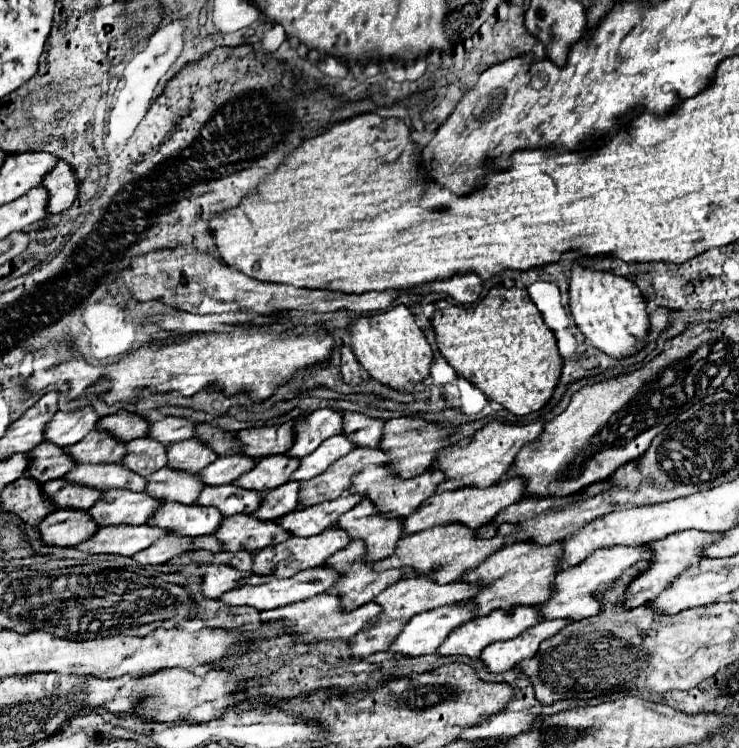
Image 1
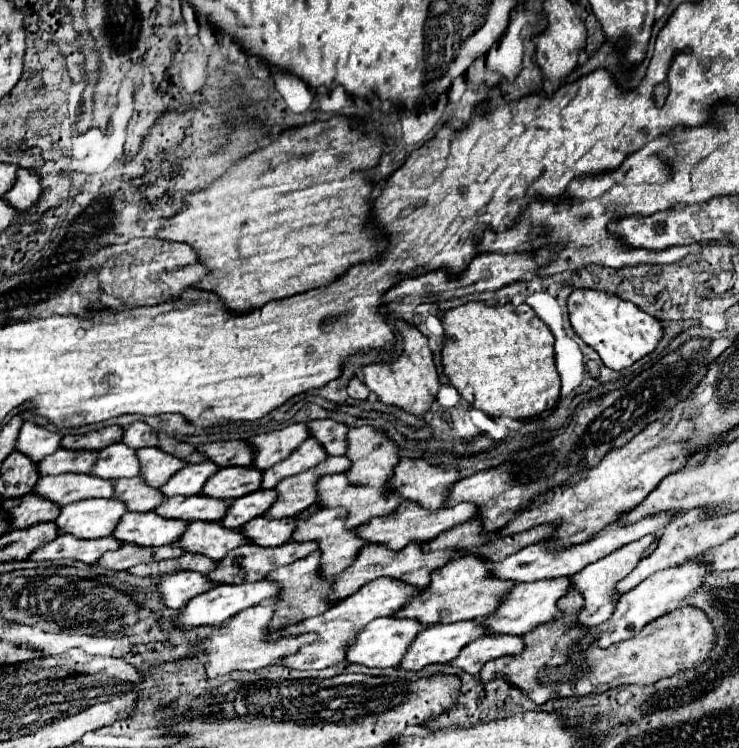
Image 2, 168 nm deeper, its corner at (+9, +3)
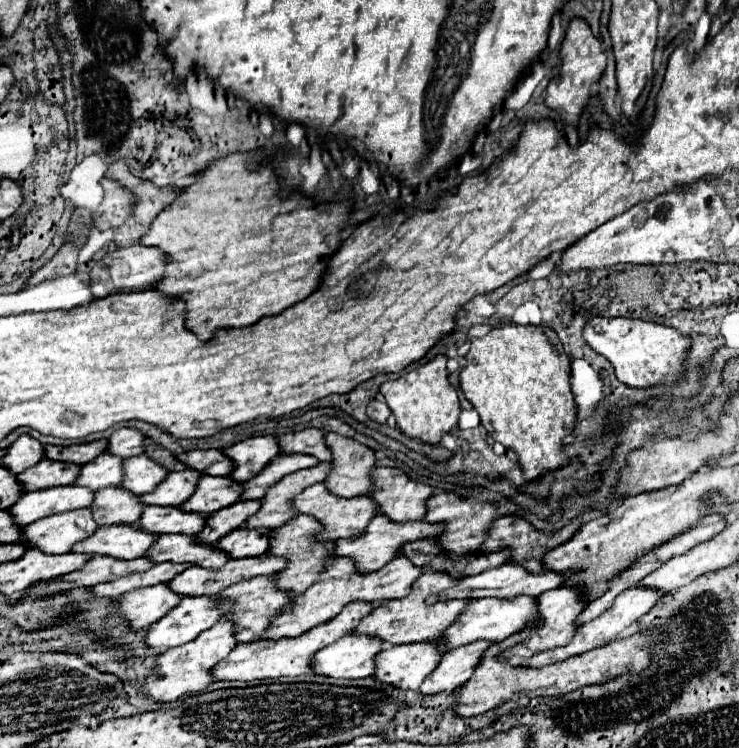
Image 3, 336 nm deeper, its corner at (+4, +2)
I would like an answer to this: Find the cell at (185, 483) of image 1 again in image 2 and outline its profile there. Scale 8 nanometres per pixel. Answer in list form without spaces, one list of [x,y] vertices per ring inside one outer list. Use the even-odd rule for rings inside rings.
[[[140,476],[136,478],[120,478],[114,482],[114,496],[122,502],[126,502],[128,510],[154,510],[160,502],[164,502],[164,494],[160,494],[160,488],[148,486]]]

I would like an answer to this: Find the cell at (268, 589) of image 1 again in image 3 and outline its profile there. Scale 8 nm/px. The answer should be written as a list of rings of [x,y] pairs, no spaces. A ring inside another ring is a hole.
[[[185,597],[177,607],[173,607],[173,611],[147,629],[143,641],[151,649],[189,643],[189,639],[195,639],[201,631],[213,627],[231,607],[229,601],[217,603],[215,597]]]

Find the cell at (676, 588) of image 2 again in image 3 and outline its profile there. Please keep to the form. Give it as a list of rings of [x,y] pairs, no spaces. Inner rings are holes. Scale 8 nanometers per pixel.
[[[633,587],[633,589],[627,589],[623,591],[615,601],[613,601],[613,607],[609,607],[609,611],[605,611],[605,615],[599,615],[597,619],[581,625],[581,631],[577,631],[577,635],[573,635],[571,643],[567,643],[565,647],[555,647],[551,651],[541,651],[529,659],[525,659],[521,665],[523,667],[545,667],[545,665],[551,665],[551,663],[557,663],[557,661],[565,661],[569,657],[575,657],[575,655],[581,655],[585,651],[591,651],[619,635],[629,635],[637,629],[637,619],[643,617],[659,599],[659,591],[655,589],[645,589],[645,587]]]

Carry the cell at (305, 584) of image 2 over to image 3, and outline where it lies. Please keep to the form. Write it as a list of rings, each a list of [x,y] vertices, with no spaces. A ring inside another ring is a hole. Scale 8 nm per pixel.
[[[255,577],[245,583],[235,583],[233,587],[229,587],[229,591],[223,591],[217,599],[229,599],[233,603],[233,611],[229,611],[229,615],[225,615],[225,619],[233,619],[233,629],[237,631],[237,641],[249,643],[263,635],[263,631],[269,627],[271,617],[279,609],[291,605],[293,597],[289,593],[279,591],[275,587],[273,577]]]

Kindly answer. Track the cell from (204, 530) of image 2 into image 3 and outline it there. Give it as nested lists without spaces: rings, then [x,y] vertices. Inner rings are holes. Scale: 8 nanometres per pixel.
[[[161,535],[153,547],[149,547],[145,557],[153,563],[191,563],[203,569],[223,567],[229,559],[223,551],[215,549],[215,545],[195,543],[189,535]]]

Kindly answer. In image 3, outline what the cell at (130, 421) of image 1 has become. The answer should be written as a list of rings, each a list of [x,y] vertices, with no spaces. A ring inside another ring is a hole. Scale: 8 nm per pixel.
[[[93,441],[83,445],[69,445],[69,447],[57,447],[57,445],[45,445],[45,457],[51,461],[63,461],[63,463],[75,463],[85,465],[91,459],[95,459],[99,453],[107,449],[107,441]]]

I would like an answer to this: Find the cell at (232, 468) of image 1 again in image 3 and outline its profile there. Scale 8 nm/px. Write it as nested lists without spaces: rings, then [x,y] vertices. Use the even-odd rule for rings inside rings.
[[[185,469],[179,473],[169,473],[159,487],[155,487],[151,493],[141,495],[141,503],[143,505],[161,505],[161,507],[177,507],[181,505],[185,499],[189,499],[189,495],[193,495],[197,481],[199,481],[201,473]]]

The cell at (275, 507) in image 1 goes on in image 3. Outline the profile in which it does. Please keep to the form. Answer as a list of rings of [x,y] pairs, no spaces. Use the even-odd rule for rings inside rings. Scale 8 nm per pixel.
[[[241,501],[241,503],[233,503],[233,507],[225,507],[209,515],[205,519],[205,527],[197,533],[197,539],[209,545],[219,541],[233,529],[241,527],[247,521],[247,517],[251,517],[259,507],[261,507],[261,501]]]

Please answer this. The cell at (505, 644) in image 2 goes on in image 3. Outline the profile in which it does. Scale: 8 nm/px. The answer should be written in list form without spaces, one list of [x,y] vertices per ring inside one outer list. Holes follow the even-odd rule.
[[[475,641],[465,647],[451,649],[443,655],[441,663],[435,671],[421,683],[421,695],[435,695],[435,693],[451,693],[461,683],[467,683],[473,669],[477,667],[481,653],[489,647],[487,641]]]

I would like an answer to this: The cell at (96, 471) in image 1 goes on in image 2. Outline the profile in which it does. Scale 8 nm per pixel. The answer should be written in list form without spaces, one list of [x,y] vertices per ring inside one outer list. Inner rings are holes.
[[[58,474],[40,478],[34,492],[58,506],[66,506],[84,498],[112,498],[114,480],[96,478],[94,474]]]

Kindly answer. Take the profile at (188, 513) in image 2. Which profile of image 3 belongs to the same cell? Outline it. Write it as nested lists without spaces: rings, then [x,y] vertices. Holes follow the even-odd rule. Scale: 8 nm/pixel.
[[[145,507],[139,519],[139,529],[151,535],[197,535],[205,525],[203,515],[183,513],[179,507]]]

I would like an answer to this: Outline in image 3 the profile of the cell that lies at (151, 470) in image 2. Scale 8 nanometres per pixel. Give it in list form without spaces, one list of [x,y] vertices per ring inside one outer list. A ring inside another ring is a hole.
[[[141,453],[133,459],[125,459],[125,483],[121,483],[121,487],[133,495],[143,495],[153,491],[165,475],[167,471],[161,465]]]

